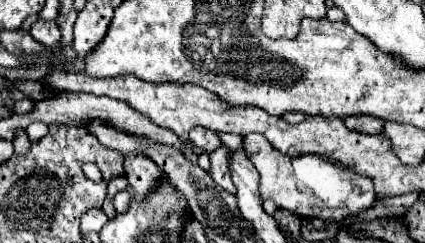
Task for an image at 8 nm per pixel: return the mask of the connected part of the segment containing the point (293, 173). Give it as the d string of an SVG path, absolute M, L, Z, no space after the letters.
M249 134L243 138L247 158L259 172L261 178L261 198L273 200L279 208L297 214L299 218L321 218L321 220L343 220L349 214L371 208L375 200L373 182L353 170L343 168L321 156L299 156L291 158L273 150L261 134Z

